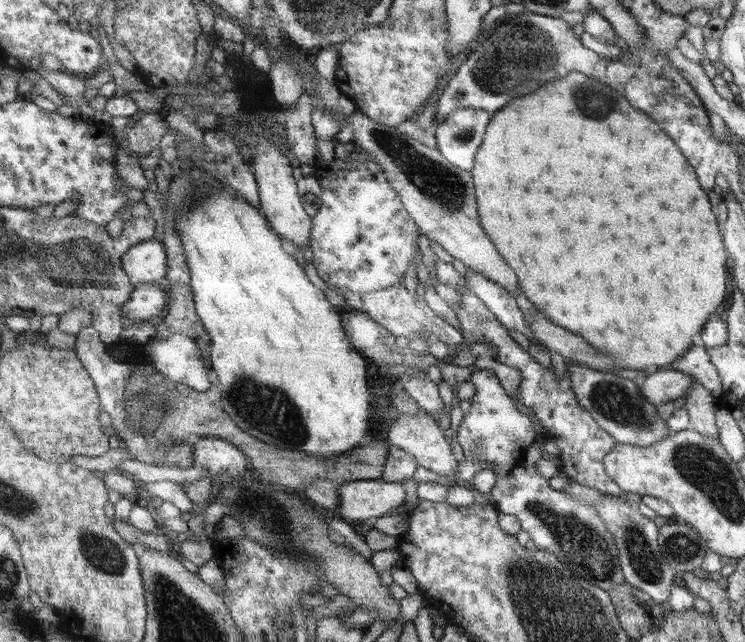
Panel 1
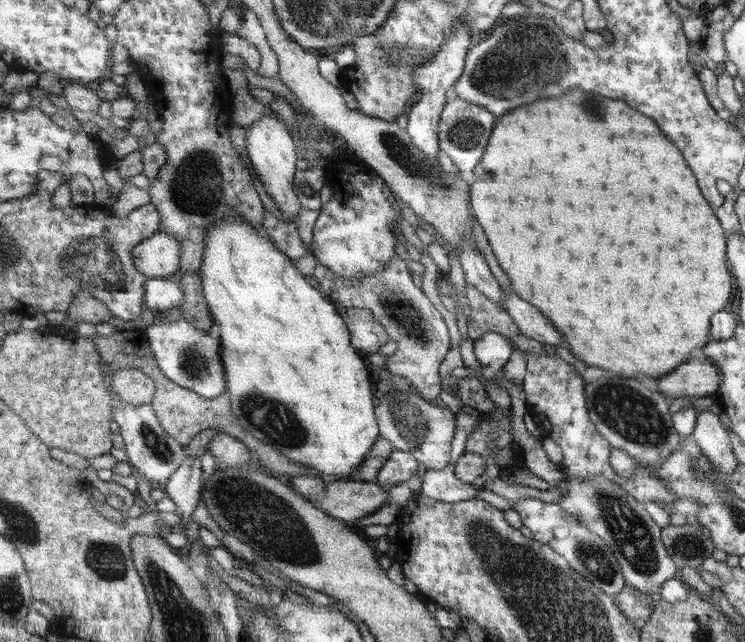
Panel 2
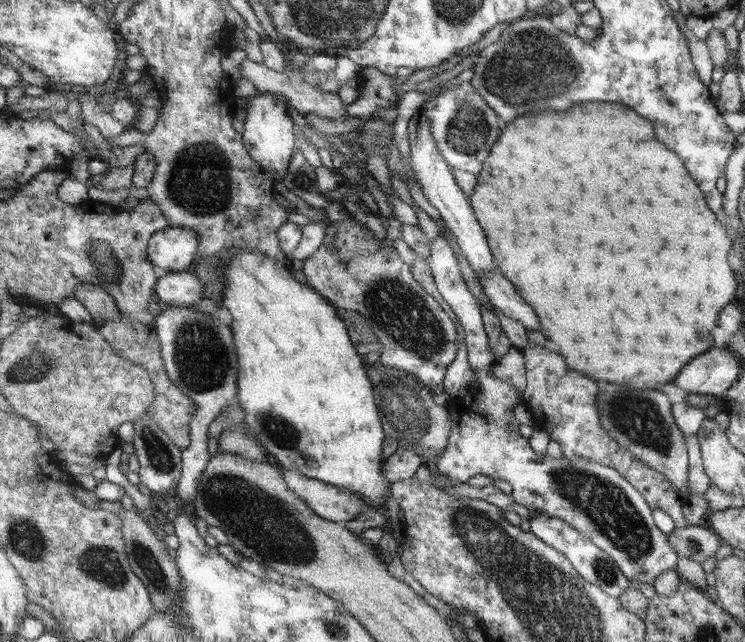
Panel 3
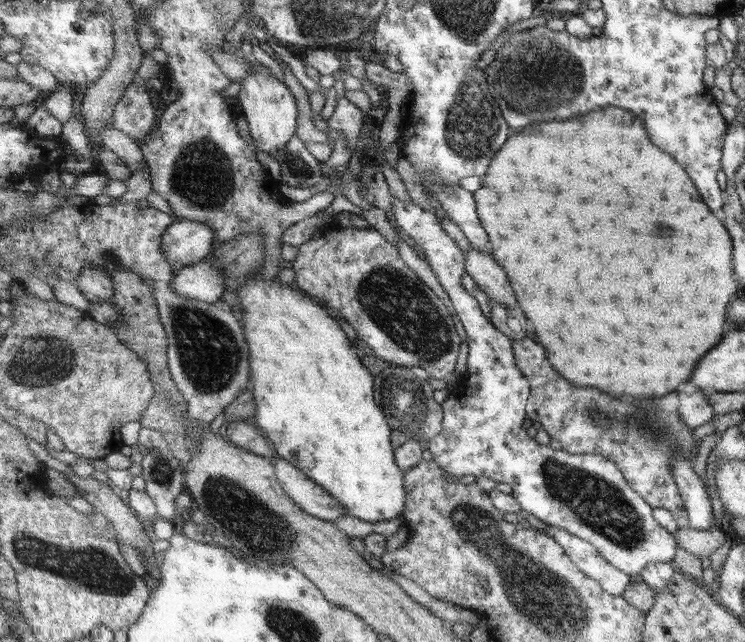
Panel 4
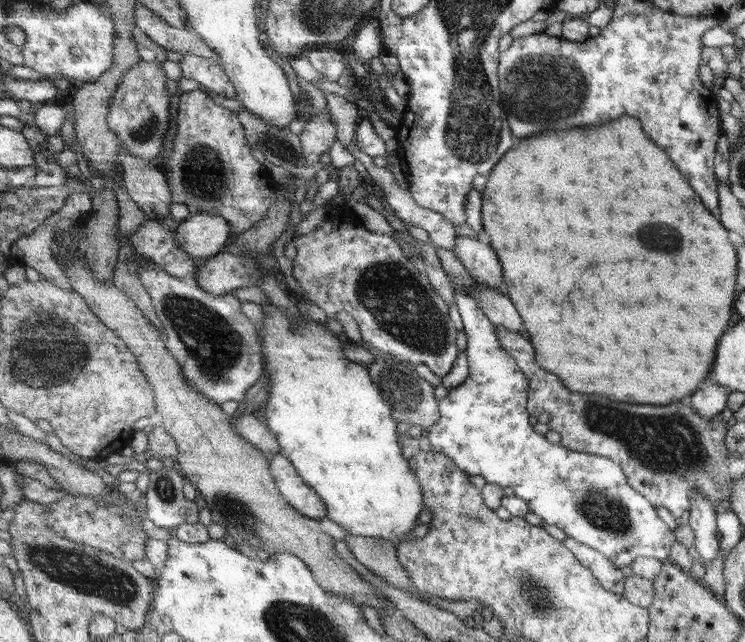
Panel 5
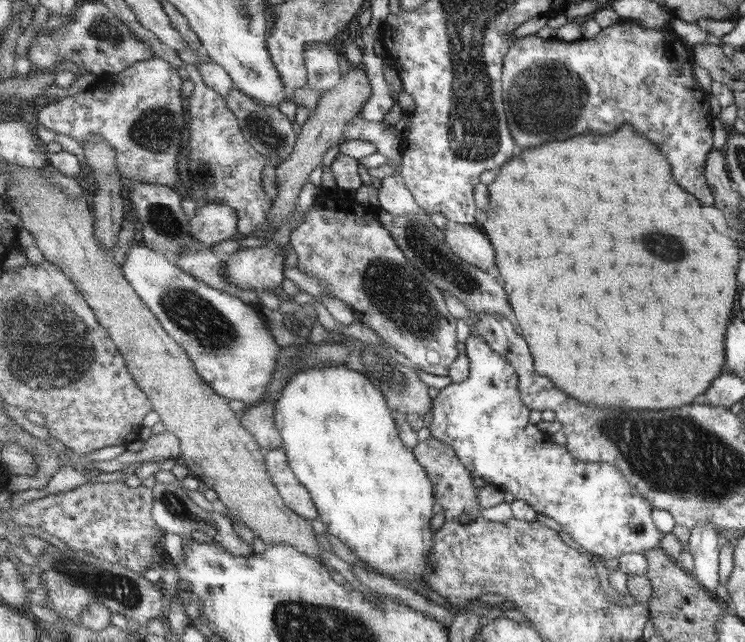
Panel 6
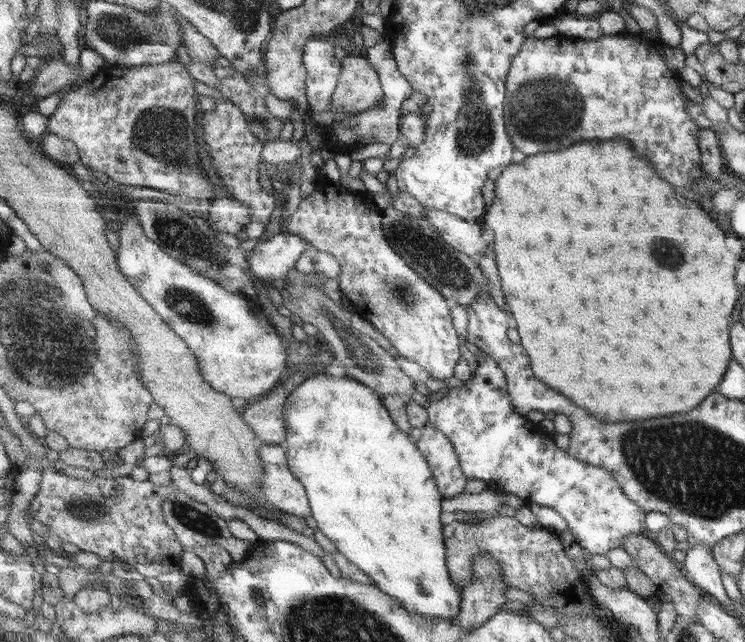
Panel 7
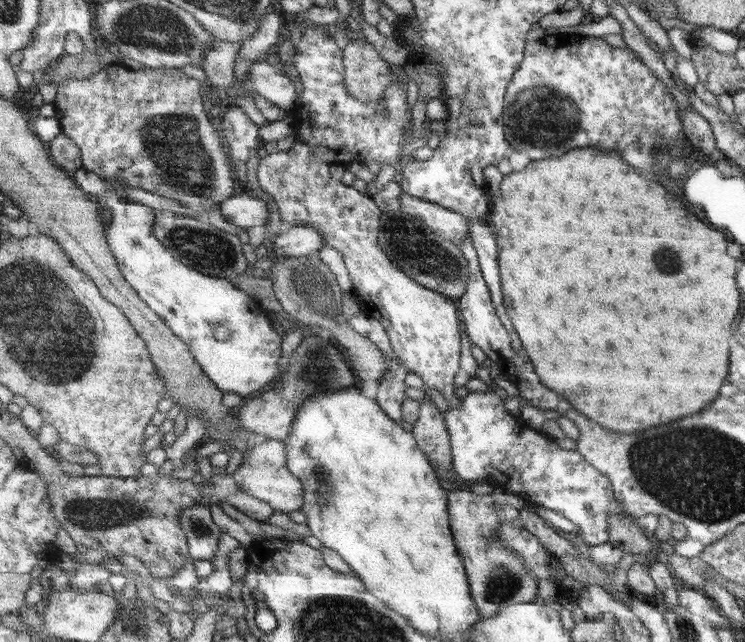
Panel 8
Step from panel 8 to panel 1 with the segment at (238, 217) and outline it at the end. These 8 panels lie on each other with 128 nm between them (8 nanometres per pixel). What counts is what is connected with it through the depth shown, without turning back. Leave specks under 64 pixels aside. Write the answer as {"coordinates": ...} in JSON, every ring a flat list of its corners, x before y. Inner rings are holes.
{"coordinates":[[151,239,132,246,121,261,135,283,163,283,169,270,167,249,162,240]]}

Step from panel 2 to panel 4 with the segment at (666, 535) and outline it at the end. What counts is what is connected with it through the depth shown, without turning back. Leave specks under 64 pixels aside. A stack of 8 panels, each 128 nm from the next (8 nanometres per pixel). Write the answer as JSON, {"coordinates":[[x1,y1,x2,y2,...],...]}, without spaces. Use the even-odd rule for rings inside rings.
{"coordinates":[[715,526,711,530,677,528,674,532,680,548,684,548,697,557,709,557,715,550,728,542,728,532,723,527]]}

